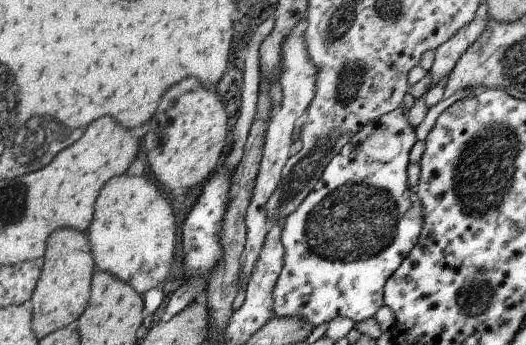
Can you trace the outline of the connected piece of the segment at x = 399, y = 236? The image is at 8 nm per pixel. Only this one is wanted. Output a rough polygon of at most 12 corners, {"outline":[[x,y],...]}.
{"outline":[[368,122],[283,220],[272,319],[357,324],[419,244],[414,126]]}

